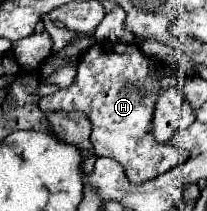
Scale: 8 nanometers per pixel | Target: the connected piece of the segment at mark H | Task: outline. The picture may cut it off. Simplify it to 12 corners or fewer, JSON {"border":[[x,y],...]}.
{"border":[[136,45],[86,51],[76,81],[38,107],[80,111],[98,155],[144,183],[178,165],[154,141],[178,83]]}

